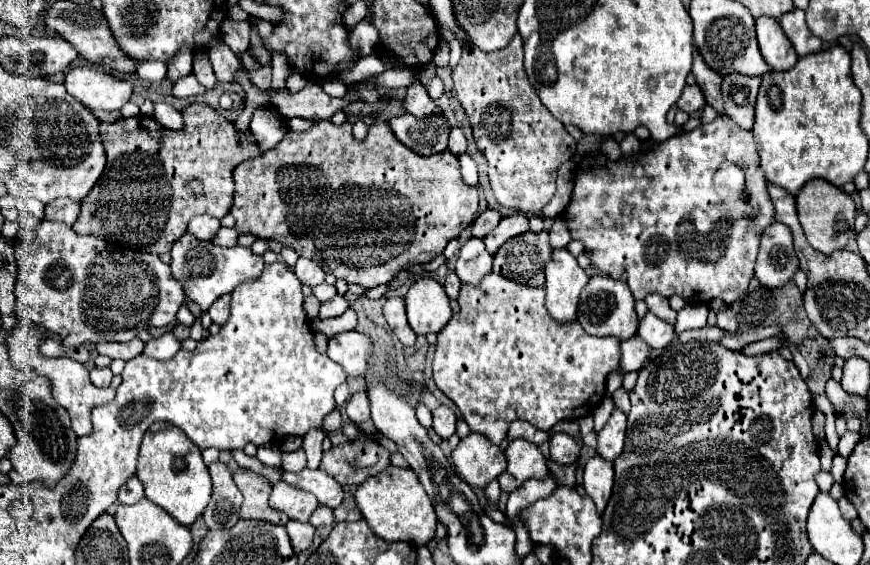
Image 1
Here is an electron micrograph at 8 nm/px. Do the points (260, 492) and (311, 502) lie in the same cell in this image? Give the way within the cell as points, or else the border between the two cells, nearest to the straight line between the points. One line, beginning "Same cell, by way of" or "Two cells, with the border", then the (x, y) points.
Two cells, with the border (273, 486), (272, 494), (270, 495), (269, 500), (270, 507), (273, 507), (278, 511), (286, 513), (286, 515), (289, 517), (289, 520)

